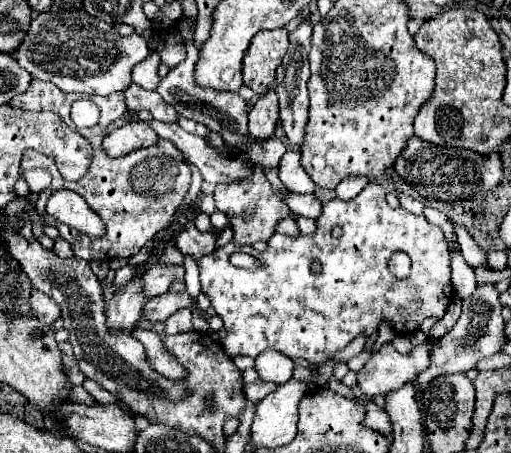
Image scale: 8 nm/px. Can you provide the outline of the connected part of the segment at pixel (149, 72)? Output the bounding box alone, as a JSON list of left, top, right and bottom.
[132,51,160,89]

